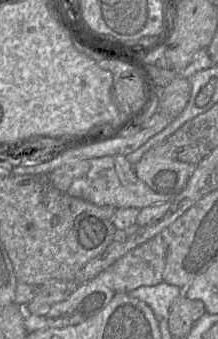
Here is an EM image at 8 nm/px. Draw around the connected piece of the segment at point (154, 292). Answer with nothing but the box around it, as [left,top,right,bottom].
[128,281,182,319]

